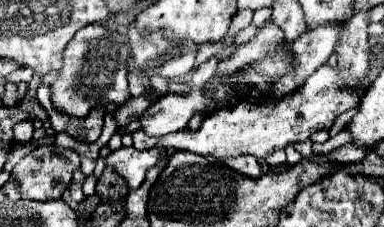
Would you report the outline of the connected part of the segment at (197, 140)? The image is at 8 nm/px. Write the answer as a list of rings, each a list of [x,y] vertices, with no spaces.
[[[329,62],[321,64],[307,82],[293,94],[281,96],[279,100],[271,100],[265,104],[249,104],[239,102],[239,106],[233,108],[219,108],[211,114],[207,114],[201,122],[201,126],[193,130],[179,130],[173,134],[167,134],[165,138],[151,138],[143,130],[133,132],[133,146],[137,150],[161,146],[161,148],[173,148],[173,150],[187,150],[199,156],[213,156],[215,160],[225,160],[237,154],[253,154],[257,158],[267,158],[277,148],[285,148],[287,144],[305,142],[313,132],[317,130],[329,130],[335,122],[335,118],[355,106],[359,106],[361,96],[365,94],[363,84],[347,84],[339,86],[339,66],[331,66]]]

